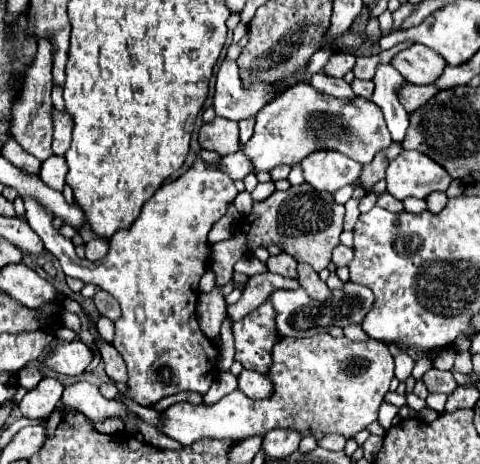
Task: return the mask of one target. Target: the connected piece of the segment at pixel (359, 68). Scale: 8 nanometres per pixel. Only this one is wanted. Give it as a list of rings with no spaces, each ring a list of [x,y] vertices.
[[[406,41],[392,47],[392,49],[388,49],[388,51],[380,51],[378,55],[368,55],[368,57],[362,55],[362,57],[358,57],[358,59],[356,59],[356,65],[354,65],[354,77],[358,77],[358,79],[372,79],[378,65],[390,63],[390,59],[392,59],[396,53],[410,47],[410,45],[413,45],[413,43]]]

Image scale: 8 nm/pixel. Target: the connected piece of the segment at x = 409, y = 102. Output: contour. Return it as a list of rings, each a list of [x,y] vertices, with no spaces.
[[[406,85],[402,91],[400,91],[400,101],[404,105],[404,109],[408,113],[412,113],[414,109],[418,109],[420,105],[424,105],[430,97],[434,97],[438,93],[438,87],[436,85]]]

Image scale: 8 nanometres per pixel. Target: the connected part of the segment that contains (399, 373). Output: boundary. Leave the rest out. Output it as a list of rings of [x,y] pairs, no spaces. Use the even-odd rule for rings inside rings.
[[[398,353],[398,357],[396,357],[396,377],[400,381],[406,381],[410,377],[410,371],[413,370],[414,365],[415,361],[408,353]]]

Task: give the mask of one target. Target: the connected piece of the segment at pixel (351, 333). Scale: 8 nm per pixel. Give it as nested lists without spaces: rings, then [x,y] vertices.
[[[348,325],[348,327],[344,327],[344,335],[348,339],[352,339],[352,341],[368,341],[370,339],[368,333],[360,325]]]

